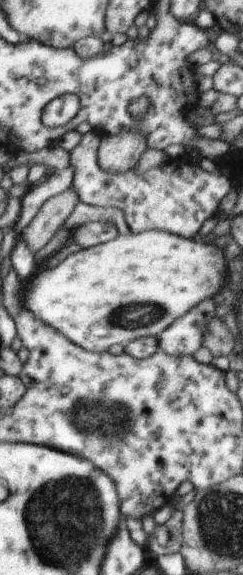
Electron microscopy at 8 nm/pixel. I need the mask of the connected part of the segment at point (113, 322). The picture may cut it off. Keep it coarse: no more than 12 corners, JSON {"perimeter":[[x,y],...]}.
{"perimeter":[[119,234],[23,299],[92,352],[159,337],[222,286],[210,237]]}

